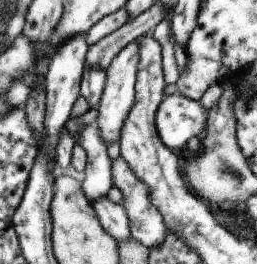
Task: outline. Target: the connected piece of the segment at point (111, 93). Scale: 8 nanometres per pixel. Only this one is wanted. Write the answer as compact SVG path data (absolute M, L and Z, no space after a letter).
M134 40L125 46L107 68L107 85L101 98L101 105L97 109L96 123L102 132L102 138L108 146L120 143L122 128L126 124L128 114L132 112L132 106L136 102L137 74L141 61L140 40Z

